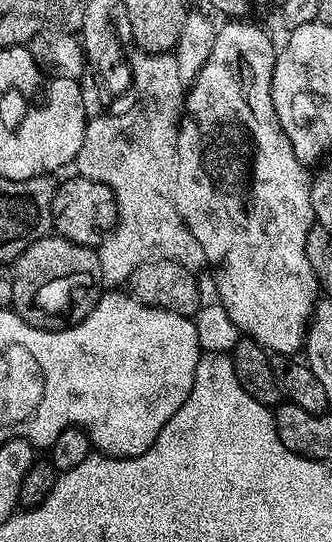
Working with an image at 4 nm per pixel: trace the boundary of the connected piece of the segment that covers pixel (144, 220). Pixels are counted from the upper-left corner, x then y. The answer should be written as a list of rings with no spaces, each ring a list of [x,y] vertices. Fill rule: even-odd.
[[[147,53],[137,54],[137,59],[130,63],[130,83],[135,86],[140,83],[140,87],[144,87],[144,95],[152,95],[152,103],[156,103],[156,107],[146,107],[137,102],[134,107],[128,107],[124,111],[124,115],[111,115],[105,113],[96,119],[89,119],[84,124],[84,136],[82,137],[82,149],[78,149],[74,160],[74,167],[79,174],[86,179],[93,179],[99,183],[104,183],[114,193],[116,198],[116,226],[104,236],[104,240],[100,246],[95,248],[98,257],[98,265],[100,266],[100,281],[105,288],[116,289],[121,285],[127,284],[129,277],[134,273],[134,269],[138,269],[138,265],[146,265],[150,261],[174,261],[178,265],[182,265],[193,273],[200,273],[205,270],[206,260],[202,253],[202,245],[198,245],[198,237],[194,237],[194,233],[190,233],[190,229],[182,221],[182,217],[178,213],[178,209],[174,205],[174,177],[176,176],[176,134],[180,132],[180,117],[184,110],[184,101],[186,98],[186,84],[182,81],[182,77],[178,77],[178,61],[175,54],[165,53],[162,55],[150,55]]]

